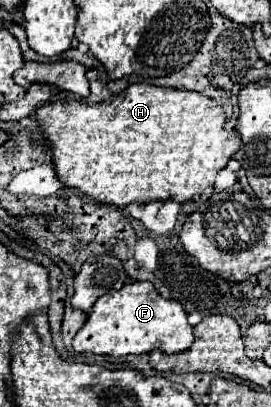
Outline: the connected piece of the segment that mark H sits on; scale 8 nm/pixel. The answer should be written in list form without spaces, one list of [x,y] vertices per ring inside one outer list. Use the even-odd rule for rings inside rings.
[[[145,83],[129,85],[109,105],[85,105],[77,99],[45,103],[37,109],[35,117],[39,131],[53,153],[55,173],[59,167],[59,181],[63,187],[75,189],[85,199],[121,209],[133,203],[143,205],[165,199],[175,199],[177,203],[191,201],[195,195],[201,195],[213,185],[215,175],[241,147],[239,135],[233,129],[227,129],[223,109],[215,101],[195,91],[167,89]]]

